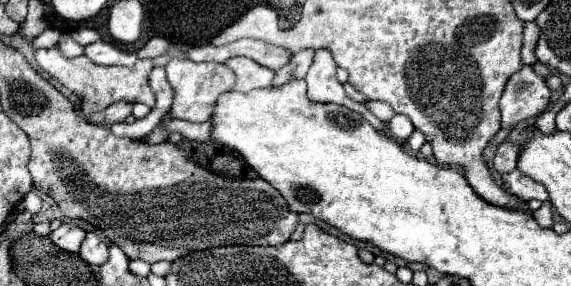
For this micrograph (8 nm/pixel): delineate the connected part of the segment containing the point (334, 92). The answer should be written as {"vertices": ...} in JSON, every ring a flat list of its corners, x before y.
{"vertices":[[319,49,315,53,315,61,305,77,307,81,307,99,313,103,339,103,345,105,357,113,361,113,363,117,379,132,383,132,383,123,378,120,372,113,363,105,353,101,351,97,345,95,343,85,337,81,335,77,335,61,333,55,325,49]]}

